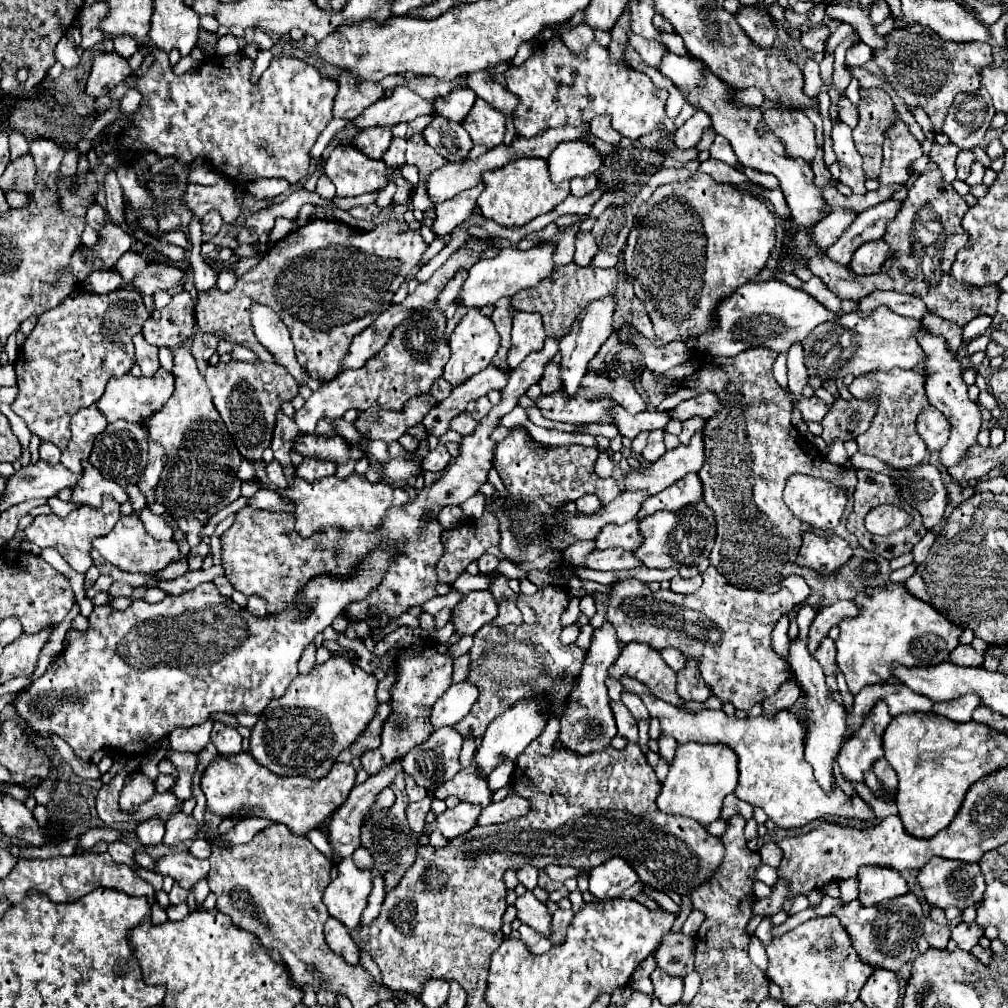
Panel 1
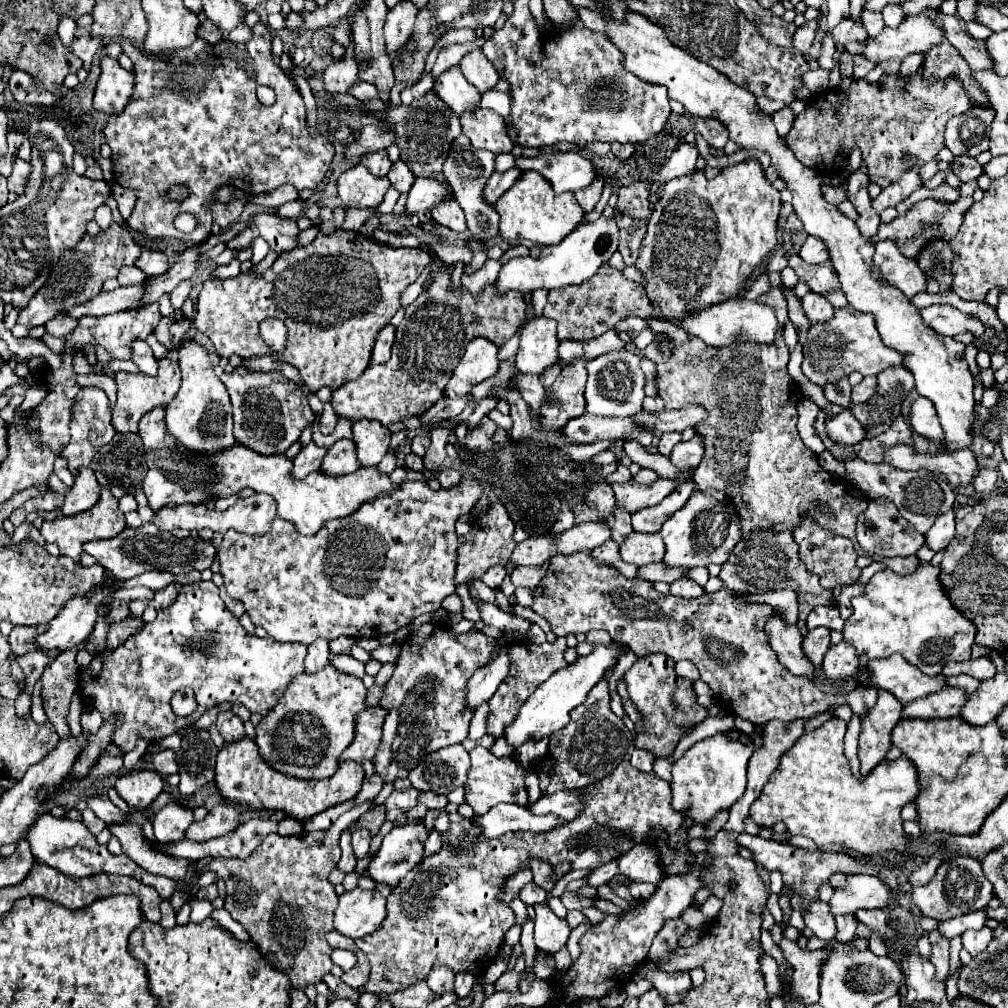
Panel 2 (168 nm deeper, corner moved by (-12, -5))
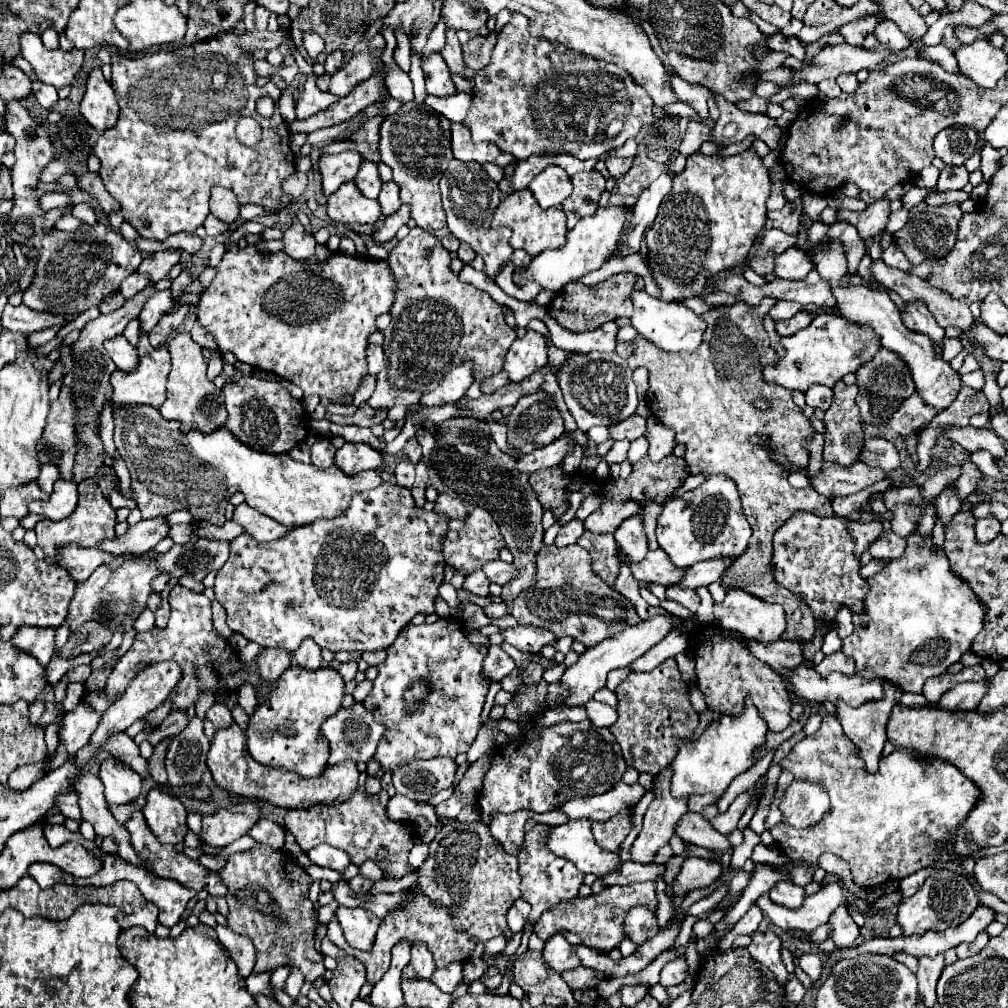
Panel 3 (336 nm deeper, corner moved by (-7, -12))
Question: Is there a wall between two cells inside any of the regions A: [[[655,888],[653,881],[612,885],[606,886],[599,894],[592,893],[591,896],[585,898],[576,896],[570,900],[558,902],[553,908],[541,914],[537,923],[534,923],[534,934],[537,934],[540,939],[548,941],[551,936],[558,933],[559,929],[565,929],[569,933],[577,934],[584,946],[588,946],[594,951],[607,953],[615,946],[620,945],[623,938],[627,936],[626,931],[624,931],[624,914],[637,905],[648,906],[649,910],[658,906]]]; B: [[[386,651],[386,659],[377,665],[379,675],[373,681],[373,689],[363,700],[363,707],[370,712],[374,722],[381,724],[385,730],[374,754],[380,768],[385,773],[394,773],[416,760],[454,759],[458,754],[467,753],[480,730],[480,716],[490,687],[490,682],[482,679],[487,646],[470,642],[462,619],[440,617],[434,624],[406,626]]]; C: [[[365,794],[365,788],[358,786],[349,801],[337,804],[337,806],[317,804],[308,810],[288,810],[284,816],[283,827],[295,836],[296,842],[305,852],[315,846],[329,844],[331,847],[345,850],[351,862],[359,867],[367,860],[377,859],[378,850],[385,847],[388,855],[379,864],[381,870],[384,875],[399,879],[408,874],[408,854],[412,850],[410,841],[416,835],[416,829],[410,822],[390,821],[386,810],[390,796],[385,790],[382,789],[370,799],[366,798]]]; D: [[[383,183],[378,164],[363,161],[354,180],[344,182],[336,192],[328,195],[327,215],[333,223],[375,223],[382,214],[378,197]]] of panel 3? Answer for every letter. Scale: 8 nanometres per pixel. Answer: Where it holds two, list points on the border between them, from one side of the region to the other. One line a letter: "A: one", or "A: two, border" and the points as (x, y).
A: one
B: one
C: one
D: two, border (354, 180), (356, 186), (365, 195), (377, 199)

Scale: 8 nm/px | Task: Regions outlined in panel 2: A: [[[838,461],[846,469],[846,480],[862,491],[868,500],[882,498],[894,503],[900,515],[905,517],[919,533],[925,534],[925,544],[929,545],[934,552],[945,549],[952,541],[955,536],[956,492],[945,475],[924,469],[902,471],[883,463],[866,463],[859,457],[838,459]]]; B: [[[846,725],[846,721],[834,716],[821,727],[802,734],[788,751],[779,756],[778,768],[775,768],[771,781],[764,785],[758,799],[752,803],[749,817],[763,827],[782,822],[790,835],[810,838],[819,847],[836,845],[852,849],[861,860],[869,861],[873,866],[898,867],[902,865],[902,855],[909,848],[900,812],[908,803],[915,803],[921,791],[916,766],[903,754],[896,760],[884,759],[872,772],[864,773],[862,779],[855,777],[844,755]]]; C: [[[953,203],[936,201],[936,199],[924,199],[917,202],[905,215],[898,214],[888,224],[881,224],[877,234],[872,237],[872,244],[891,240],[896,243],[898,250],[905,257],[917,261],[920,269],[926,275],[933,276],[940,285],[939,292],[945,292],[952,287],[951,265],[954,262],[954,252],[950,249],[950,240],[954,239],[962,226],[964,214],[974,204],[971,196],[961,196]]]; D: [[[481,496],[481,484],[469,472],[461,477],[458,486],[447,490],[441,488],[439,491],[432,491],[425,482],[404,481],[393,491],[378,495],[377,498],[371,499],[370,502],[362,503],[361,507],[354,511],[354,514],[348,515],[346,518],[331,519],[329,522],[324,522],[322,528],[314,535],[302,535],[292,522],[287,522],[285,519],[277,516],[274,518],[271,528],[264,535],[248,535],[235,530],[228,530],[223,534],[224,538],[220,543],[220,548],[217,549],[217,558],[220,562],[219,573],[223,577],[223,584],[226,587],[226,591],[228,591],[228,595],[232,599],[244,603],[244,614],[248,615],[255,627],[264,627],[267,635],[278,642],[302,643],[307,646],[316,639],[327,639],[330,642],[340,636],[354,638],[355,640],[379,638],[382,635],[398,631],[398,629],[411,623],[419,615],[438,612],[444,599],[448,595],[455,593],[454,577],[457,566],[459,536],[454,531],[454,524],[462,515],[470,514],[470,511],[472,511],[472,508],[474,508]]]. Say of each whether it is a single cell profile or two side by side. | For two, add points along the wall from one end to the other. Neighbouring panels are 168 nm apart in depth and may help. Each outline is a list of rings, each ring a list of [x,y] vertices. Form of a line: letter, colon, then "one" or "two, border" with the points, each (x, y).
A: two, border (954, 508), (951, 507), (942, 512), (924, 533)
B: one
C: two, border (948, 242), (944, 239), (935, 239), (929, 242), (914, 259)
D: one

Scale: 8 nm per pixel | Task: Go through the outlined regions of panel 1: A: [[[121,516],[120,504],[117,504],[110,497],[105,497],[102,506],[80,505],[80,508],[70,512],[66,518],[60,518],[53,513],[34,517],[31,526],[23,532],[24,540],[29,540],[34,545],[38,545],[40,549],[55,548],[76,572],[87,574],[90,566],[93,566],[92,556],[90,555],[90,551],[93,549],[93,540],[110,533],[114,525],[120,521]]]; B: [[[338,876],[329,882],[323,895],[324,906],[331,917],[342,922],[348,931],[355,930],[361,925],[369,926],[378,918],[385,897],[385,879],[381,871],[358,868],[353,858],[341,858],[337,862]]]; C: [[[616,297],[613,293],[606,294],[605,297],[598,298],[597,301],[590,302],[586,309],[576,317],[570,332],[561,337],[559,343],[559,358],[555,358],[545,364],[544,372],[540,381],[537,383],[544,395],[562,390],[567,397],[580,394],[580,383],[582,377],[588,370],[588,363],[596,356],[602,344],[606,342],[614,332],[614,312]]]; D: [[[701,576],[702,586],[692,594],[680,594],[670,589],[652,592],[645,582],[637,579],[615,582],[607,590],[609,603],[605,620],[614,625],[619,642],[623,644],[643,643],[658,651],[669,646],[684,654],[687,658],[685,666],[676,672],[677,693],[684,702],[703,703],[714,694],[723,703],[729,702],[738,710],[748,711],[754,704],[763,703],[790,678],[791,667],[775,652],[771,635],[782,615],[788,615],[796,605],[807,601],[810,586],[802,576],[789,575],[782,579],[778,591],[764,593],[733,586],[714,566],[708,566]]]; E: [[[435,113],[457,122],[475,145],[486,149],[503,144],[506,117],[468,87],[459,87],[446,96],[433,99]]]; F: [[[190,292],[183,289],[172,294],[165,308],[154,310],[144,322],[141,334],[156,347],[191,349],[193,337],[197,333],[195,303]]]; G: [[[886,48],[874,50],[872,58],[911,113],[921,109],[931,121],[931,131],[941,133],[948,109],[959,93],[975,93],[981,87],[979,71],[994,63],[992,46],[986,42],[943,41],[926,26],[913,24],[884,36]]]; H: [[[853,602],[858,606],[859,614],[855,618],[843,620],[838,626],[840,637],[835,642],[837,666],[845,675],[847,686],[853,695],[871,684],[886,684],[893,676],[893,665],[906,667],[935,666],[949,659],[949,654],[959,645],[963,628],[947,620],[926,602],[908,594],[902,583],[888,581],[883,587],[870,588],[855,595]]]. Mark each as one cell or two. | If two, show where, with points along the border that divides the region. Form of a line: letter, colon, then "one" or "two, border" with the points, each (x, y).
A: one
B: two, border (371, 870), (372, 886), (365, 908), (360, 914), (361, 924)
C: two, border (559, 357), (559, 373), (561, 389)
D: two, border (687, 659), (694, 658), (698, 662), (698, 671), (701, 674), (701, 678), (713, 693)
E: two, border (476, 96), (473, 105), (461, 124)
F: one
G: one
H: one

